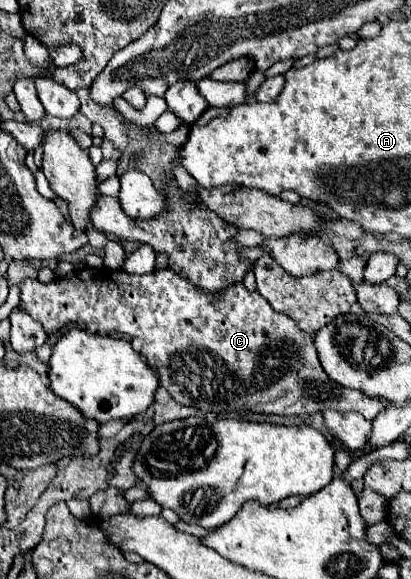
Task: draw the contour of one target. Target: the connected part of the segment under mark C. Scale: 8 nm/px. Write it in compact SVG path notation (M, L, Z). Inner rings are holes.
M81 268L81 270L75 270L67 276L61 276L61 278L55 278L53 282L49 284L43 284L39 280L25 280L23 284L19 284L21 288L21 308L25 312L29 312L31 316L35 316L35 320L39 320L45 328L47 334L63 328L65 324L83 324L89 332L97 332L97 334L109 334L109 332L121 332L121 334L127 334L131 338L143 338L143 348L141 348L141 354L145 356L149 368L153 372L157 372L159 376L159 382L167 388L167 392L173 396L173 400L177 400L179 404L185 404L185 406L195 406L199 408L201 412L213 412L213 414L225 414L229 410L233 412L257 412L257 414L279 414L279 416L293 416L293 414L313 414L313 412L321 412L321 410L339 410L339 412L349 412L349 410L355 410L359 412L363 418L367 420L373 420L379 412L383 412L389 402L383 400L383 398L373 398L373 396L367 396L359 390L351 390L351 388L343 388L341 384L335 384L321 368L319 364L319 358L317 358L317 352L315 352L315 346L311 344L311 336L307 332L303 332L291 318L275 312L269 302L257 292L257 290L247 290L243 286L243 282L237 282L237 284L229 284L225 290L217 290L215 294L211 292L203 292L201 288L193 286L187 278L175 274L171 268L165 268L165 270L155 270L151 274L143 274L143 276L137 276L137 274L129 274L125 270L109 270L109 268Z

